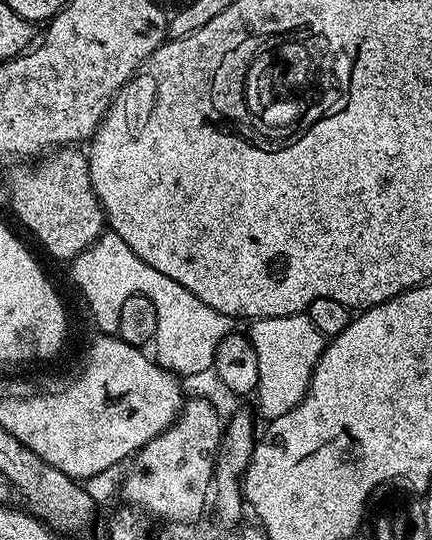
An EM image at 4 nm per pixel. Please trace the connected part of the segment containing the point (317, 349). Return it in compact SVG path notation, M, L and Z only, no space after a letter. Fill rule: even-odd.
M306 312L280 317L260 317L250 322L249 336L257 351L257 387L253 400L259 404L258 416L264 422L293 411L307 397L313 371L323 354L325 338L308 319Z

